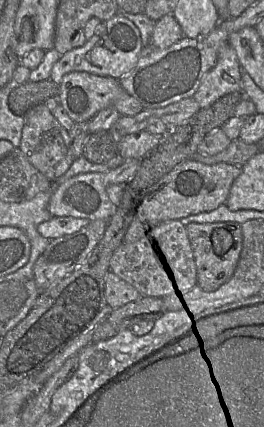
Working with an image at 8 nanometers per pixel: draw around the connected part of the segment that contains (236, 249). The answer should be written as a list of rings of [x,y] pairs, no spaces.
[[[237,222],[195,223],[186,225],[198,272],[198,287],[215,291],[236,271],[243,248],[242,224]]]

